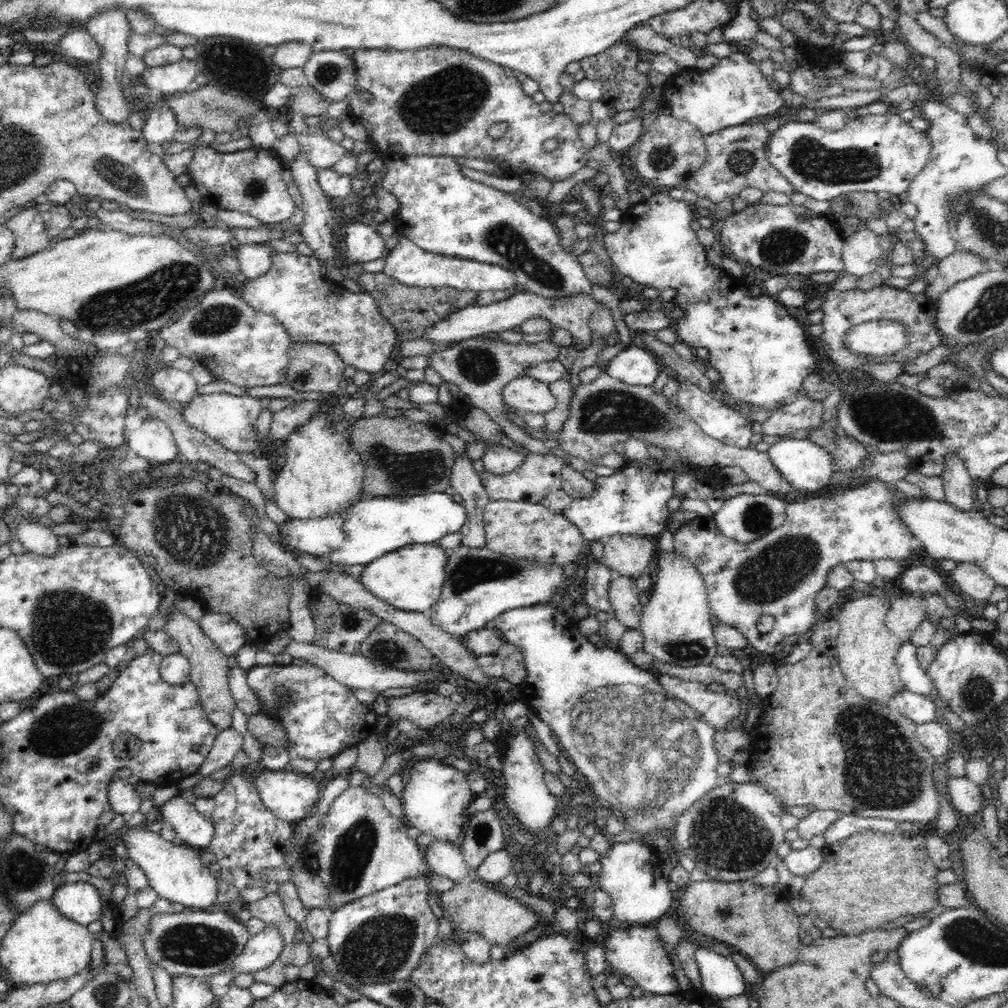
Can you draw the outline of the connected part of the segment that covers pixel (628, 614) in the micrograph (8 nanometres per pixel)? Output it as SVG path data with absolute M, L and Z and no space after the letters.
M630 577L614 578L609 586L609 599L617 618L627 629L639 629L641 623L642 604L638 601L640 590L636 581Z

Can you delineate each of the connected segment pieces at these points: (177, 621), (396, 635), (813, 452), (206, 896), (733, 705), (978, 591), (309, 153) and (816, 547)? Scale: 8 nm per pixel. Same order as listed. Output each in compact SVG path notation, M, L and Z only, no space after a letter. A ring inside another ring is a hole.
M181 610L170 612L164 630L179 644L179 651L192 665L191 681L196 686L198 702L202 702L208 720L218 731L226 731L232 726L232 712L236 708L235 696L228 686L230 670L226 664L227 656L204 634L199 621L192 620Z
M382 621L364 639L360 653L373 664L400 671L426 671L433 654L415 637L395 624Z
M782 437L771 440L767 454L781 473L782 477L798 487L800 490L816 492L830 482L830 477L836 472L831 454L820 445L813 444L810 440L796 440L796 438Z
M148 827L122 828L120 834L130 860L144 871L150 887L158 897L171 904L182 904L186 909L208 911L216 904L218 884L210 870L202 864L199 850L189 845L176 845L158 834L152 834Z
M660 675L659 683L666 695L683 700L704 719L714 731L730 728L734 720L740 718L740 699L726 690L712 692L707 682L682 680L679 677Z
M959 562L951 573L952 580L956 581L960 592L966 592L976 601L988 600L997 585L993 578L974 563Z
M290 129L289 134L299 141L308 162L317 169L332 168L348 151L340 143L332 141L326 132L301 135Z
M874 478L867 484L848 488L832 498L808 498L804 502L787 504L784 524L747 543L726 537L718 529L712 516L699 516L686 521L676 530L673 544L676 548L680 547L684 555L691 557L702 573L714 618L744 633L749 646L754 650L770 654L784 637L806 632L816 623L815 596L827 586L827 574L832 568L853 560L900 560L912 554L916 540L908 528L900 523L894 511L894 501L903 494L888 487L889 485L890 483ZM766 614L773 616L775 623L770 632L760 633L758 620Z

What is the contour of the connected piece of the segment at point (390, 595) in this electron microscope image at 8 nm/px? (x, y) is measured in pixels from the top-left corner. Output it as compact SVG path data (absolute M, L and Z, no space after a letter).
M409 544L364 565L360 581L372 595L408 612L428 613L440 598L447 575L448 551L438 544Z

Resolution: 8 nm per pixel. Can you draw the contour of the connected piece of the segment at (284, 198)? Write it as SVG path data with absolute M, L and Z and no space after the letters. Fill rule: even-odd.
M210 145L193 152L193 159L188 164L186 173L203 202L219 209L250 214L268 225L284 222L292 216L296 208L295 201L289 194L287 183L282 179L282 172L285 170L283 158L274 147L263 149L253 146L236 152L220 153L214 145Z

